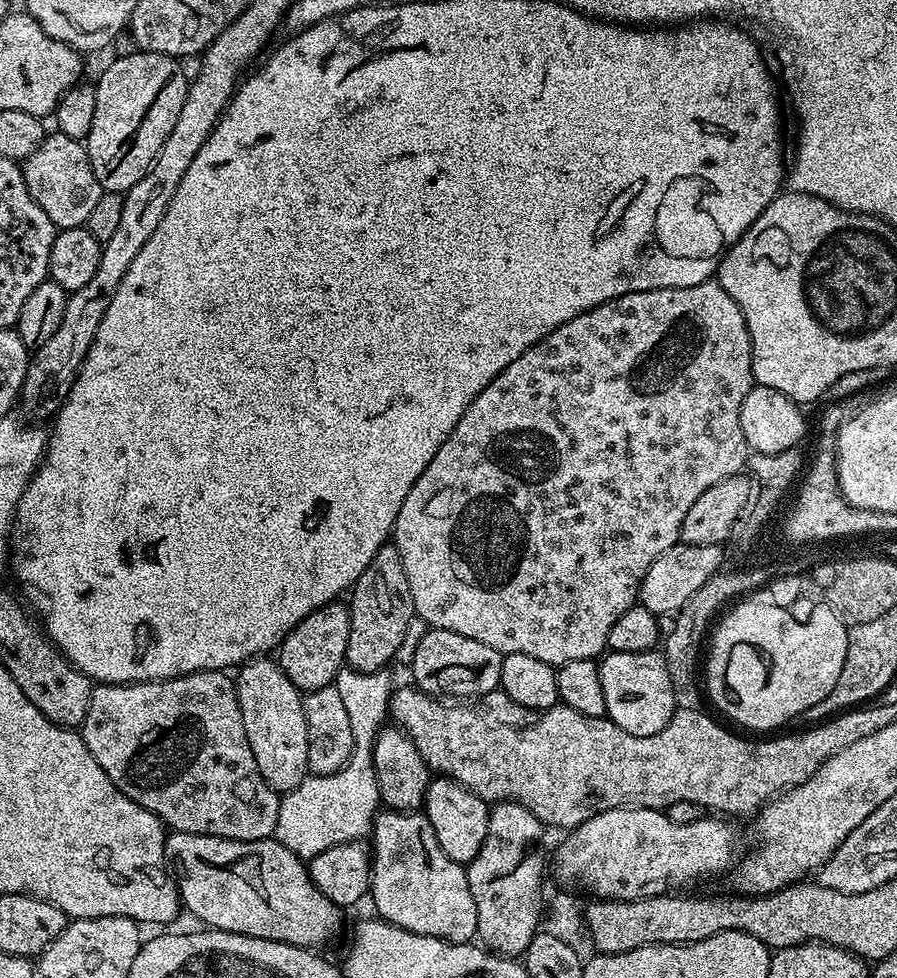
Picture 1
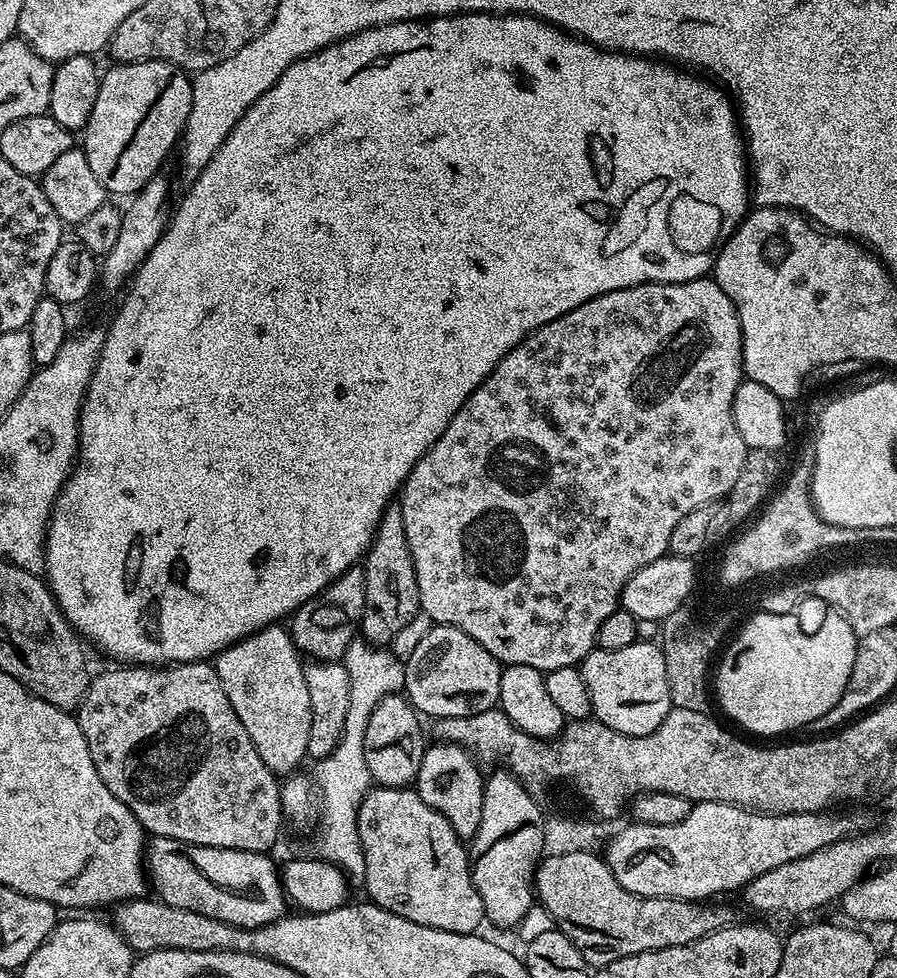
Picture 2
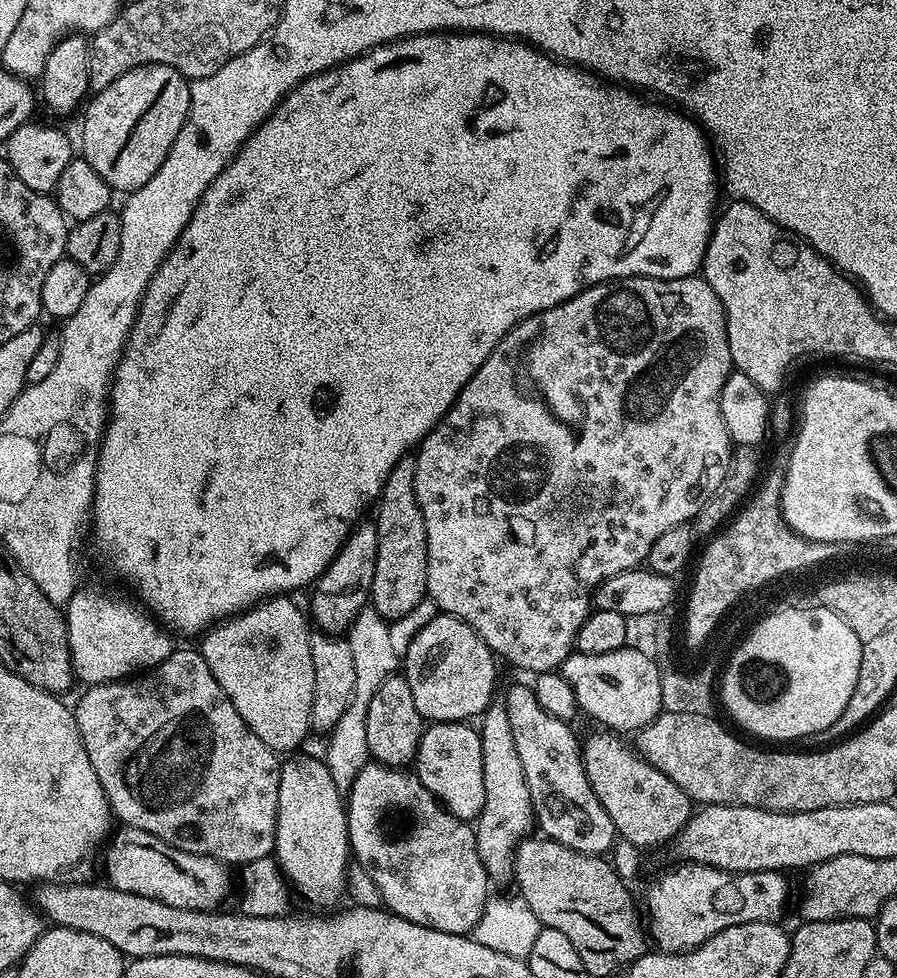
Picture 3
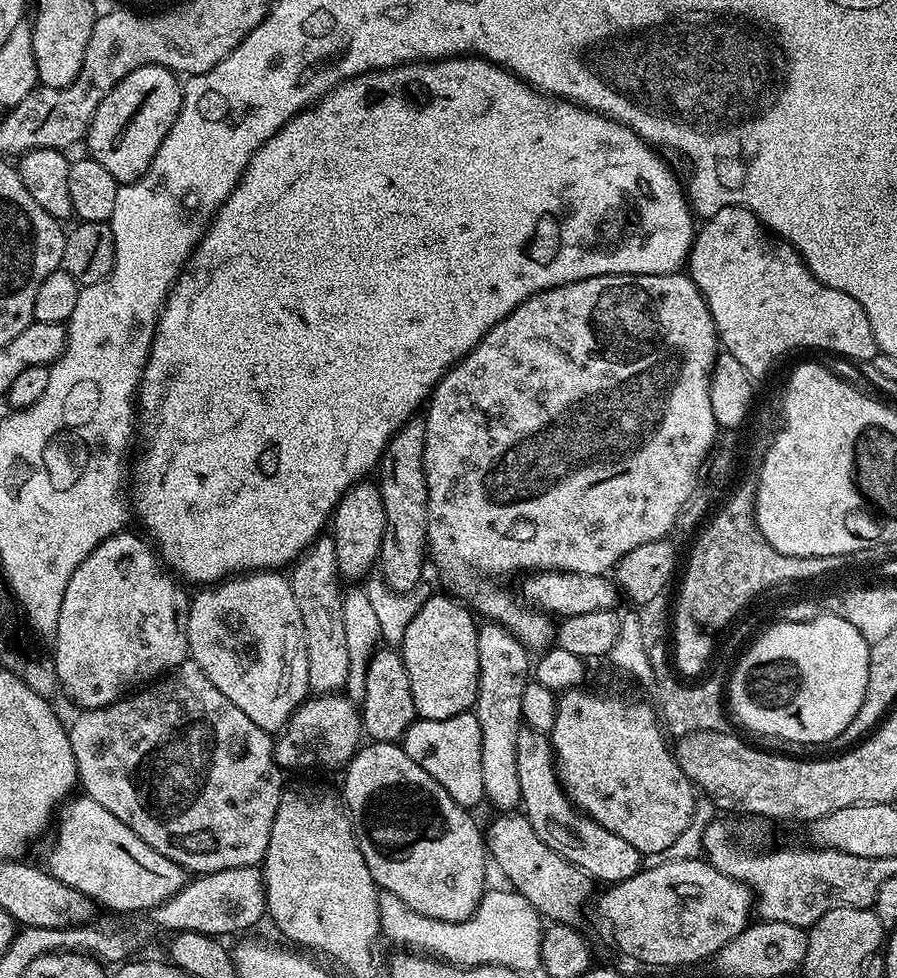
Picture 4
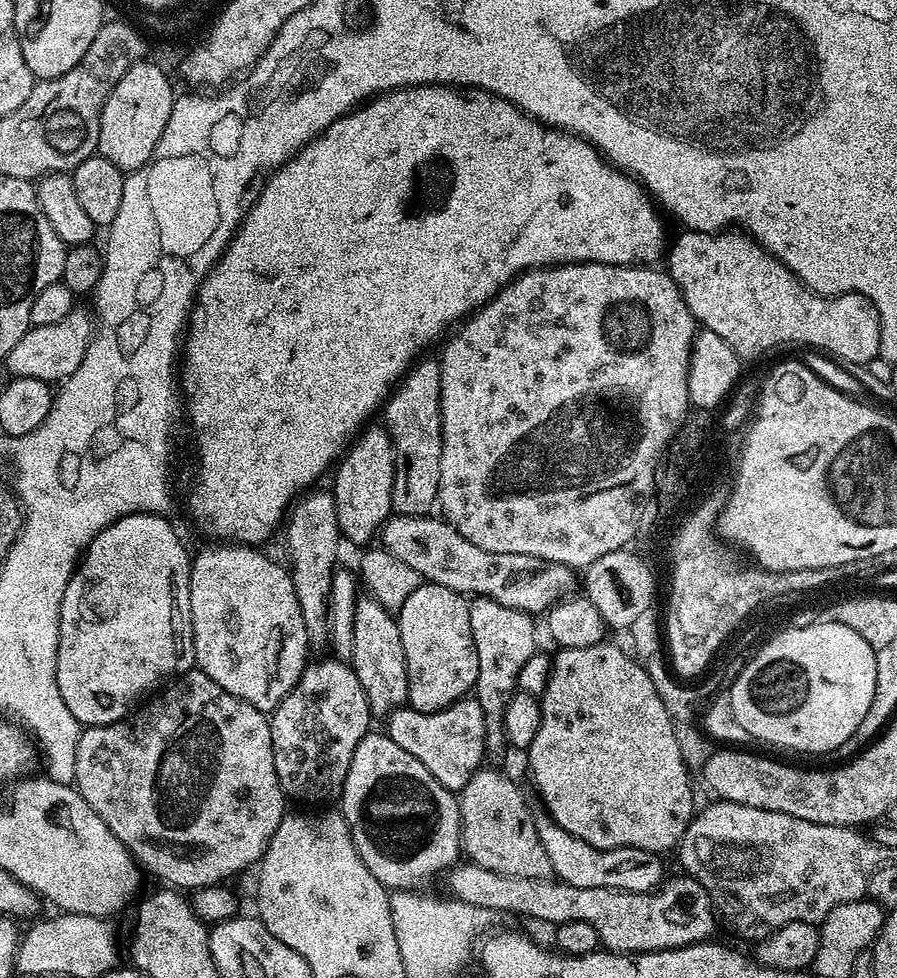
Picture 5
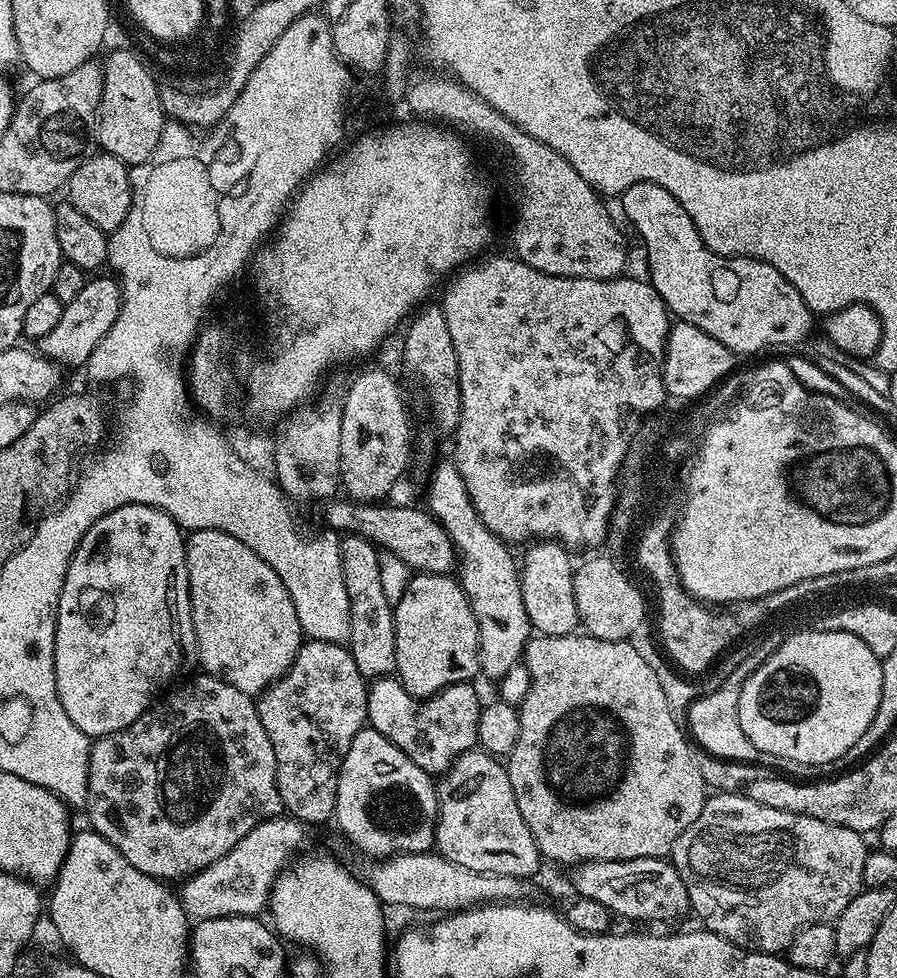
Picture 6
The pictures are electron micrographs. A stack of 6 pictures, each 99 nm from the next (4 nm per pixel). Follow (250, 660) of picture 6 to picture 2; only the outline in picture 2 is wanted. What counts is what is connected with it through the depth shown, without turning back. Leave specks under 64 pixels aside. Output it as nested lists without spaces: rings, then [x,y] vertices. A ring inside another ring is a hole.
[[[273,626],[252,632],[244,640],[220,651],[214,667],[238,722],[246,726],[258,758],[270,766],[277,777],[295,773],[306,760],[306,741],[310,738],[310,690],[304,677],[305,661],[292,641],[287,627]]]

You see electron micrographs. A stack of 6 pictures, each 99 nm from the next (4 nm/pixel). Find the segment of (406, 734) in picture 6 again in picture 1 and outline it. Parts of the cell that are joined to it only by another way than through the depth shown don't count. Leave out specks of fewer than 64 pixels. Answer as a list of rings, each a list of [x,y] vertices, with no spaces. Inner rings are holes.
[[[437,775],[429,779],[422,811],[428,817],[430,826],[434,826],[434,834],[438,834],[438,846],[442,846],[446,858],[466,866],[475,858],[478,850],[482,850],[482,842],[486,842],[486,830],[490,826],[489,801],[478,798],[478,794],[466,790],[466,786],[451,776]]]

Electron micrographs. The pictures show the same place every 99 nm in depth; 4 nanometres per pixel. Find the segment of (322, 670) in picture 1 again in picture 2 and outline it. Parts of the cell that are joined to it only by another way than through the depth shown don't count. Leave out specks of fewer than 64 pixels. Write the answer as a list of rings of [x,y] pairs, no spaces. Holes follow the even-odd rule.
[[[357,566],[346,570],[330,586],[326,586],[317,596],[310,598],[298,611],[290,617],[292,641],[305,657],[312,660],[343,661],[346,646],[357,639],[360,632],[362,614],[366,606],[366,586],[364,585],[364,569]]]

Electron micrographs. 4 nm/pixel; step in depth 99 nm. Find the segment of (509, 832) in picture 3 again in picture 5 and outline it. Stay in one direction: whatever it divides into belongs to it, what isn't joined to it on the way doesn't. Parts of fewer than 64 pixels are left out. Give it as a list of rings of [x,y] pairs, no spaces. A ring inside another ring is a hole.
[[[473,599],[469,603],[468,609],[470,610],[470,634],[474,634],[474,650],[478,650],[478,678],[476,679],[474,698],[480,703],[484,711],[484,721],[486,722],[486,738],[484,742],[489,749],[505,747],[504,711],[513,692],[517,691],[516,683],[522,666],[526,666],[526,661],[538,651],[535,624],[537,621],[527,612],[519,612],[489,599]]]

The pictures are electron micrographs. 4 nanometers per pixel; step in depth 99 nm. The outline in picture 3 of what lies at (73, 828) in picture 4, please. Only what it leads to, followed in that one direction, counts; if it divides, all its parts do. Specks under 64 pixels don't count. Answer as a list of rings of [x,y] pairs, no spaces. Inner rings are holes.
[[[120,826],[111,833],[110,839],[107,841],[106,849],[108,848],[108,853],[103,853],[102,856],[102,868],[104,864],[104,872],[108,877],[106,877],[107,883],[113,888],[118,890],[126,890],[130,894],[135,896],[141,896],[142,898],[154,898],[158,902],[166,902],[166,906],[178,906],[182,910],[198,910],[199,912],[207,912],[209,910],[216,910],[221,907],[220,904],[228,895],[233,895],[234,892],[234,876],[230,873],[229,865],[223,864],[221,860],[215,860],[209,856],[199,856],[198,854],[190,854],[186,850],[178,850],[178,846],[170,846],[166,842],[162,842],[162,838],[154,838],[150,834],[146,834],[146,830],[138,830],[137,828],[130,828],[127,826]]]

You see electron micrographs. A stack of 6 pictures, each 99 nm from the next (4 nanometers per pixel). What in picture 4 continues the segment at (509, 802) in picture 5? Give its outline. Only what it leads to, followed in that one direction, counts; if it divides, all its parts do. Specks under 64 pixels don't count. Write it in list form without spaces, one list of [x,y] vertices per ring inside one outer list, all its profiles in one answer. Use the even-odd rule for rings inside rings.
[[[500,814],[495,818],[497,820],[486,828],[486,852],[491,863],[493,860],[500,867],[501,874],[512,883],[509,885],[521,892],[545,921],[575,925],[584,903],[593,899],[592,877],[578,866],[566,862],[562,854],[550,850],[550,846],[546,846],[546,842],[534,834],[534,826],[530,826],[527,816]]]

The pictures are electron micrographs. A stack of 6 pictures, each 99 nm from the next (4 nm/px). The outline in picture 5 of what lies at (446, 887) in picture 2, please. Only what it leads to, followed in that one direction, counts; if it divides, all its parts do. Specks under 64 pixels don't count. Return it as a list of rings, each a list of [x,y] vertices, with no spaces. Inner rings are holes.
[[[369,731],[368,735],[362,738],[362,742],[358,742],[358,750],[354,750],[354,758],[350,758],[350,770],[346,774],[344,791],[338,797],[338,808],[344,821],[350,826],[354,846],[362,858],[362,862],[366,862],[366,870],[370,870],[370,874],[374,874],[374,878],[378,878],[378,882],[382,882],[384,887],[389,890],[416,890],[421,887],[419,884],[423,880],[432,880],[439,872],[447,873],[461,859],[460,802],[449,788],[442,786],[442,782],[438,782],[438,778],[434,778],[434,774],[430,774],[430,770],[426,770],[426,766],[422,766],[422,762],[418,762],[418,758],[414,758],[414,754],[406,754],[406,750],[402,750],[402,746],[398,746],[398,742],[394,742],[383,731],[376,731]]]

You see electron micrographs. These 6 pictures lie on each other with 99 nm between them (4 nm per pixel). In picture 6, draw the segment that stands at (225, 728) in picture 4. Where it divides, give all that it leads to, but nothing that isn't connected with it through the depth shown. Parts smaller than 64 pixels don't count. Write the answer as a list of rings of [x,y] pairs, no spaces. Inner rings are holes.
[[[199,674],[193,680],[185,682],[181,688],[173,687],[168,697],[157,699],[151,708],[147,708],[142,715],[130,726],[118,730],[114,734],[97,736],[91,741],[92,749],[88,759],[88,802],[86,813],[87,822],[93,832],[97,832],[102,838],[119,851],[122,852],[126,862],[137,867],[142,874],[150,875],[161,882],[183,881],[192,875],[193,872],[200,872],[210,862],[218,862],[222,854],[234,850],[254,826],[262,822],[272,820],[275,816],[284,812],[284,803],[278,794],[278,782],[276,781],[276,759],[274,758],[274,746],[270,746],[270,738],[262,726],[262,722],[256,713],[256,700],[246,695],[242,690],[234,690],[226,682],[222,682],[216,676]]]

